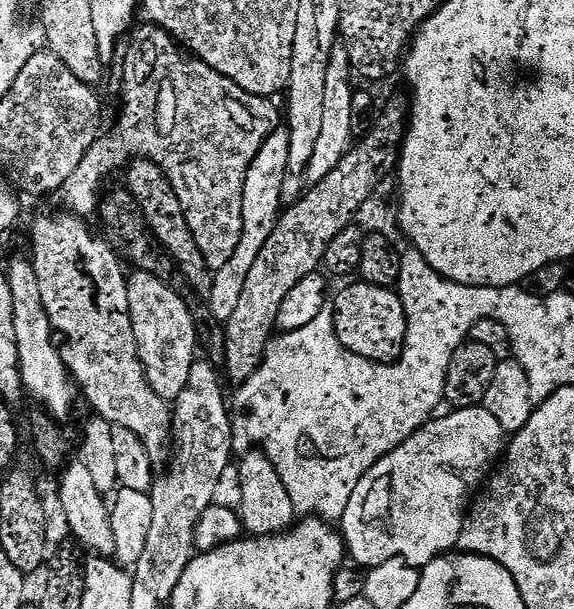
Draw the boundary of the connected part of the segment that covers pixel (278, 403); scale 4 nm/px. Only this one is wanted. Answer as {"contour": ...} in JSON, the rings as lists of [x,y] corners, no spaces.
{"contour":[[[323,307],[314,321],[270,338],[263,364],[238,386],[233,415],[238,423],[234,426],[234,434],[238,438],[246,436],[263,446],[262,452],[285,485],[296,514],[318,515],[327,522],[337,523],[347,509],[347,501],[351,501],[351,493],[361,486],[363,471],[351,465],[353,435],[361,431],[365,455],[373,459],[373,451],[377,451],[377,458],[381,460],[398,447],[393,439],[409,439],[426,422],[421,415],[397,415],[397,419],[389,415],[389,427],[385,427],[385,423],[381,423],[385,415],[365,415],[365,362],[368,358],[351,353],[339,341],[333,312],[332,308]]]}

